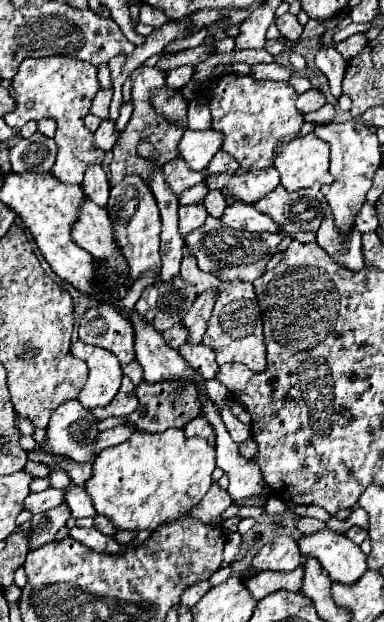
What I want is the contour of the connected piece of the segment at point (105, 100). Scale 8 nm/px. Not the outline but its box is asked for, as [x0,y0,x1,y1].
[90,89,111,120]

